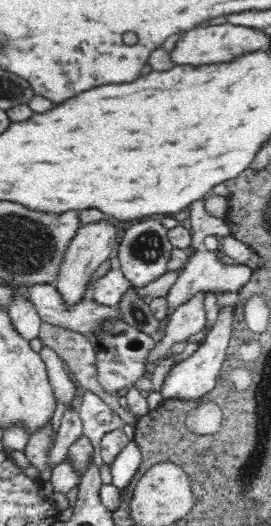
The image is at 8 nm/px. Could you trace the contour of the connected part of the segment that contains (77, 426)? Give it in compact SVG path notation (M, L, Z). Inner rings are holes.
M69 405L63 411L63 415L59 417L59 425L55 429L55 439L53 439L53 447L50 449L48 461L52 467L64 461L68 447L83 433L79 411L80 409L77 407Z

